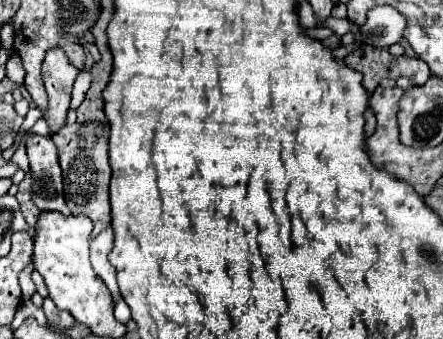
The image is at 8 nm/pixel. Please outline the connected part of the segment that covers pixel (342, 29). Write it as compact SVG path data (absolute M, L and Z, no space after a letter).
M328 17L326 23L324 23L324 27L330 27L334 35L342 37L344 33L348 33L348 31L352 29L352 23L350 23L348 19L334 19L334 17Z

